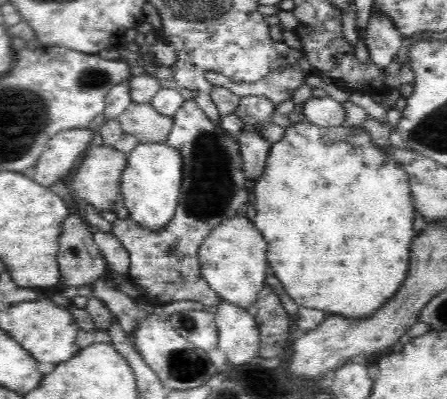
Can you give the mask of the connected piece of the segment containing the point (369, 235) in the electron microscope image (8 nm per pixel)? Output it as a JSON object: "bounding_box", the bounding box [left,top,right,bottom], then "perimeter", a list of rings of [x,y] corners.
{"bounding_box":[254,120,414,318],"perimeter":[[[305,120],[303,124],[293,124],[287,128],[285,136],[279,142],[272,143],[266,169],[262,176],[255,181],[254,194],[256,215],[254,225],[257,230],[263,232],[267,240],[267,262],[269,262],[270,274],[275,274],[275,278],[283,284],[285,294],[295,302],[297,308],[309,308],[315,311],[323,311],[327,315],[343,314],[348,318],[367,318],[375,310],[379,310],[383,304],[387,303],[393,295],[400,290],[407,268],[410,264],[409,252],[411,252],[412,239],[414,238],[414,197],[410,191],[410,177],[403,169],[393,166],[391,162],[381,165],[379,170],[373,170],[363,164],[361,148],[353,148],[347,144],[349,132],[341,126],[319,126],[318,123]]]}

